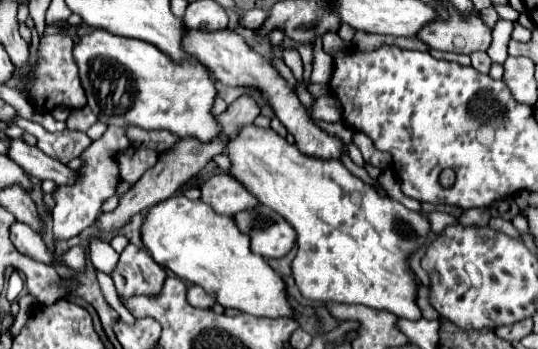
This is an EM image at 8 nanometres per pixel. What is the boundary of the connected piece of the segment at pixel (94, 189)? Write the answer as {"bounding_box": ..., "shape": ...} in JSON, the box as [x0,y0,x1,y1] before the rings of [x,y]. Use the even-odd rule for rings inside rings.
{"bounding_box":[53,127,129,243],"shape":[[[107,127],[103,137],[93,141],[83,151],[83,155],[81,155],[85,159],[85,165],[81,169],[83,177],[73,187],[63,187],[63,185],[57,187],[57,191],[53,195],[55,197],[55,207],[53,207],[53,241],[55,243],[79,235],[81,231],[91,227],[93,221],[101,215],[101,203],[115,193],[115,185],[119,179],[119,171],[117,171],[117,163],[113,161],[113,155],[127,147],[129,147],[129,141],[125,137],[125,129]]]}

